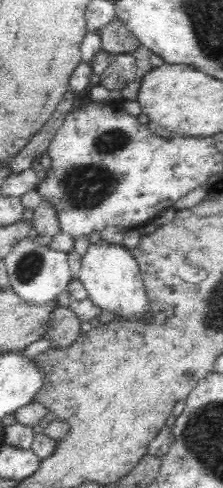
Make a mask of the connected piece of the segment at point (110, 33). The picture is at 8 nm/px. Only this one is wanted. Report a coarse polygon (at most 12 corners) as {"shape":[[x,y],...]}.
{"shape":[[118,18],[102,30],[102,48],[114,54],[132,54],[140,40]]}

